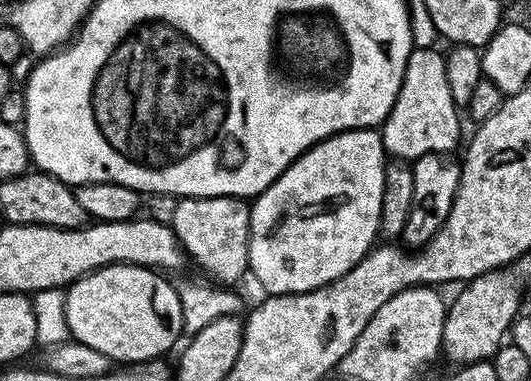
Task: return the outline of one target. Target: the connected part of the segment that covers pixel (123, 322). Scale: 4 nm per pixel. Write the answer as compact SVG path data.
M105 265L74 281L64 294L65 323L72 340L95 347L95 351L107 355L113 363L140 363L164 358L164 353L177 340L182 340L183 307L176 284L161 277L164 276L146 269L144 265Z

